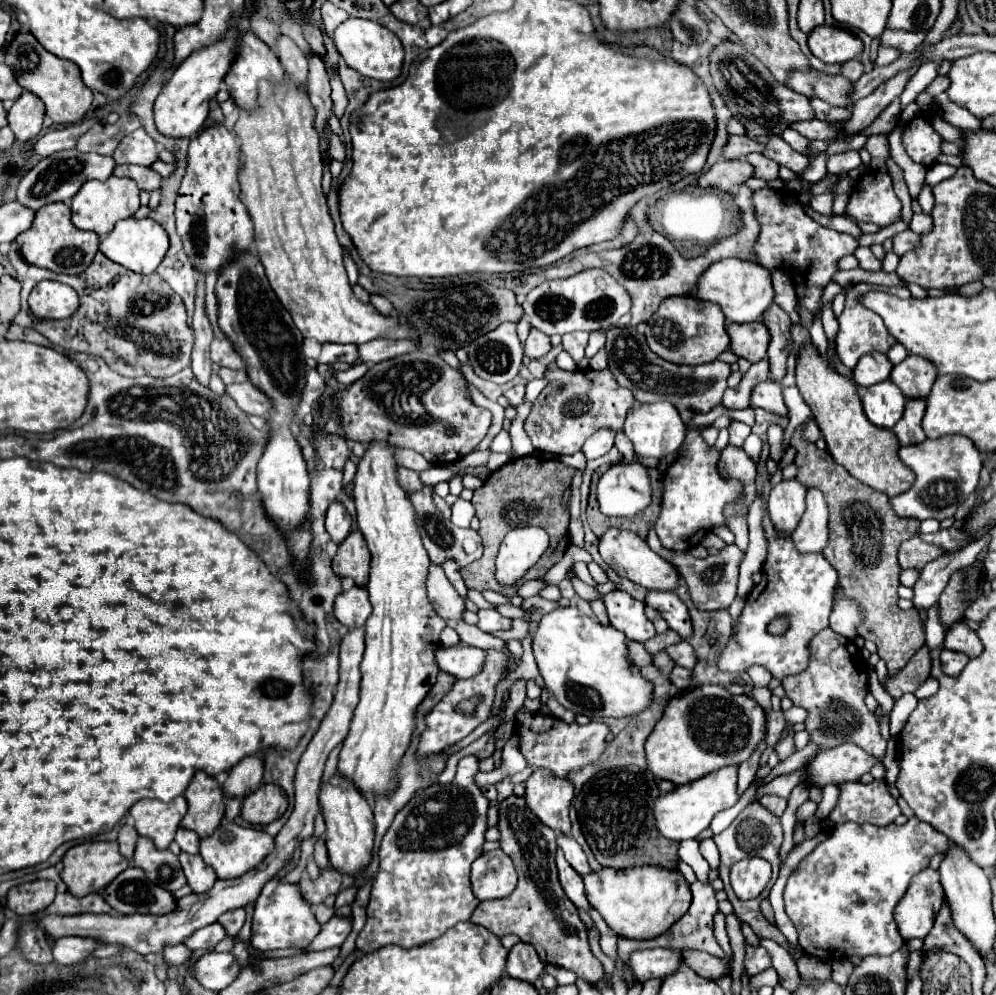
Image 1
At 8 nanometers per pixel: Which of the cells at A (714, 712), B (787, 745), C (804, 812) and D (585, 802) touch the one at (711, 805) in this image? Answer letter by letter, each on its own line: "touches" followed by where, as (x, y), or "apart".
A: touches (706, 774)
B: apart
C: apart
D: touches (657, 827)

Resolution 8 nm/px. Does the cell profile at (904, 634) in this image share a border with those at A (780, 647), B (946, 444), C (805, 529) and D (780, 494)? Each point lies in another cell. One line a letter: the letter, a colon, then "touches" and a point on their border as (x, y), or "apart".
A: touches (831, 566)
B: touches (899, 515)
C: touches (828, 512)
D: touches (800, 482)

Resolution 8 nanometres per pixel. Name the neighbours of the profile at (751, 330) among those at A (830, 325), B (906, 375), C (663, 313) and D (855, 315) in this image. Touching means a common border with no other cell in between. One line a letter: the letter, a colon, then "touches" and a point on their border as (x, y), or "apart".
A: apart
B: apart
C: touches (727, 334)
D: apart

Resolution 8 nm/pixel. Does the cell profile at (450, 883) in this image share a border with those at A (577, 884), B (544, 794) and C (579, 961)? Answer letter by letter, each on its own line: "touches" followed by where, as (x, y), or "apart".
A: apart
B: apart
C: touches (473, 910)

